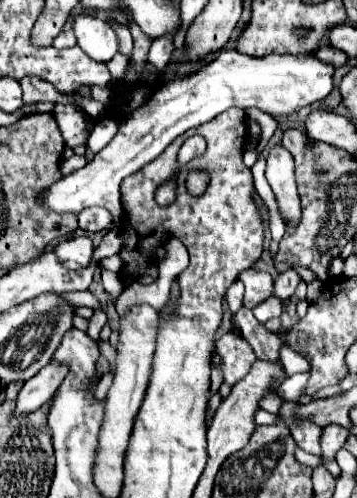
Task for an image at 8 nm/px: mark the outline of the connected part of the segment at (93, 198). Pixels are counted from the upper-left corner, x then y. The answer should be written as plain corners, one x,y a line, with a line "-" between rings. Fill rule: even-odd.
221,48
219,54
185,78
175,78
161,84
161,88
141,108
131,112
121,124
115,138
95,154
83,168
61,176
55,184
45,188
37,200
57,214
79,214
89,206
103,206
115,218
115,226
123,226
123,208
119,202
119,184
129,174
135,174
145,164
155,160
177,136
189,128
197,128
217,114
237,106
255,106
273,118
289,116
301,108
323,100
333,88
333,66
315,56
281,56
269,54
265,58
245,56
233,48

